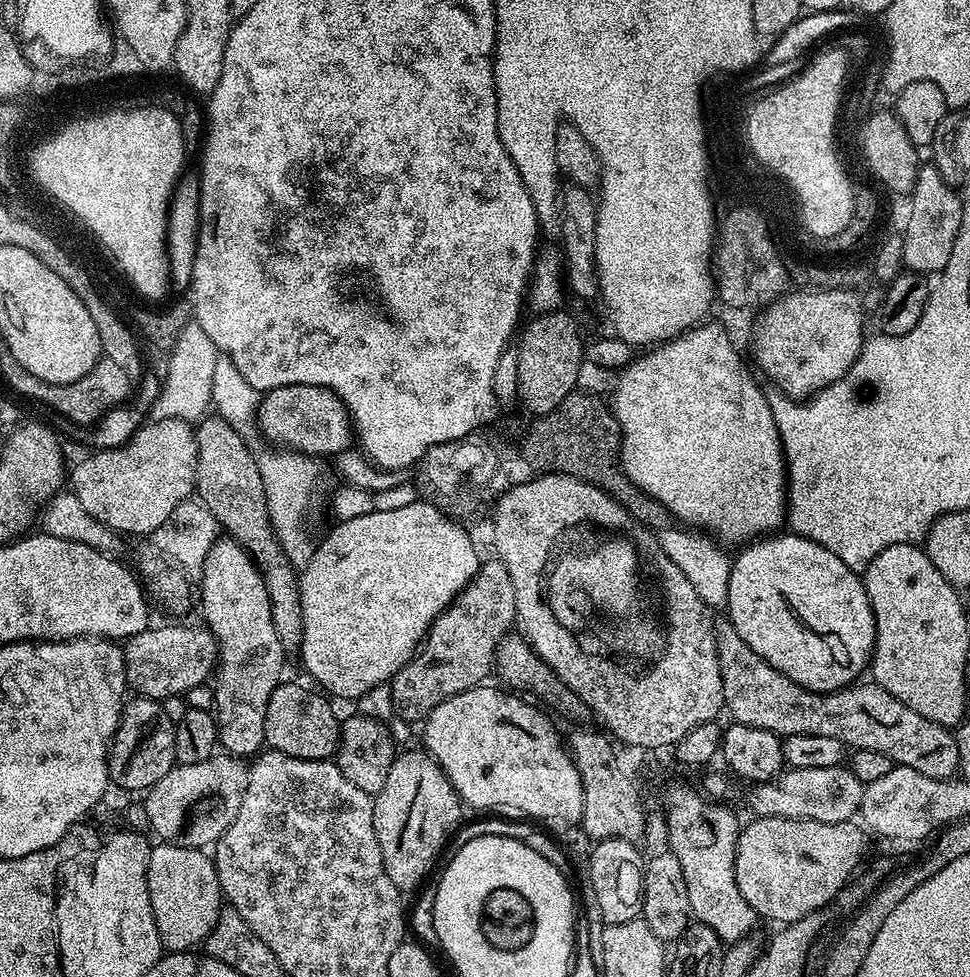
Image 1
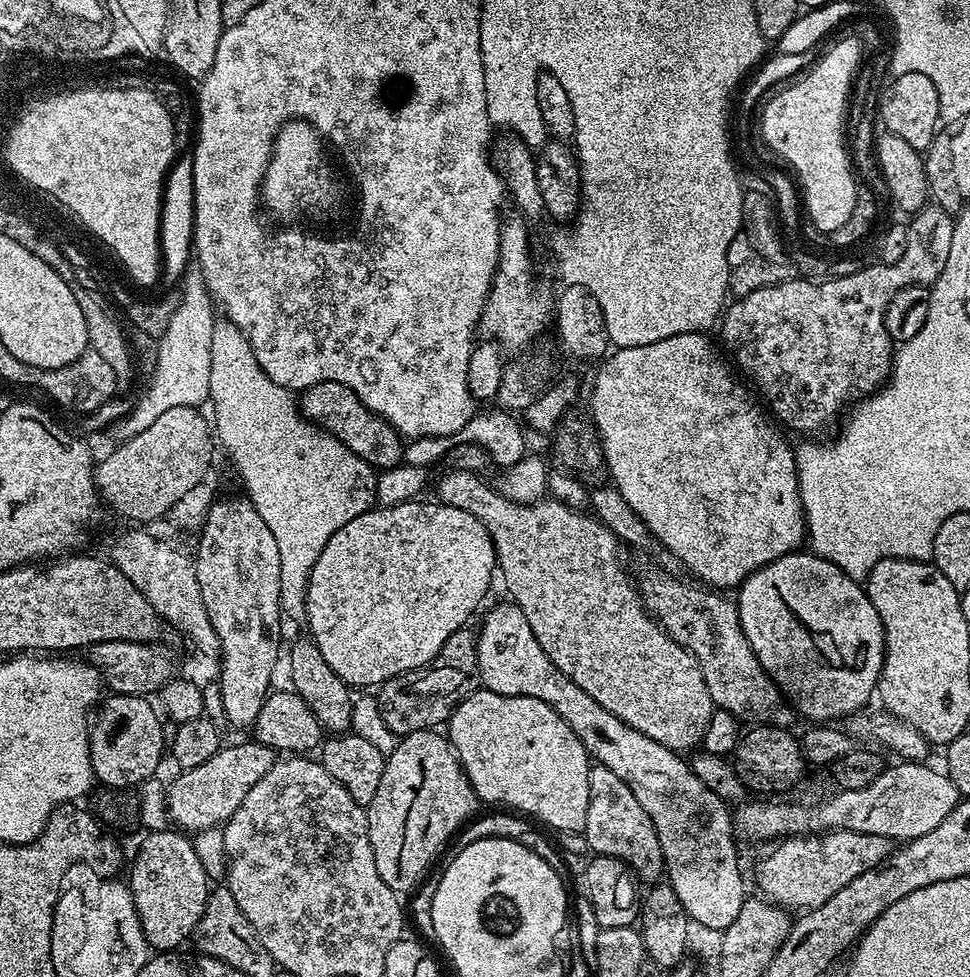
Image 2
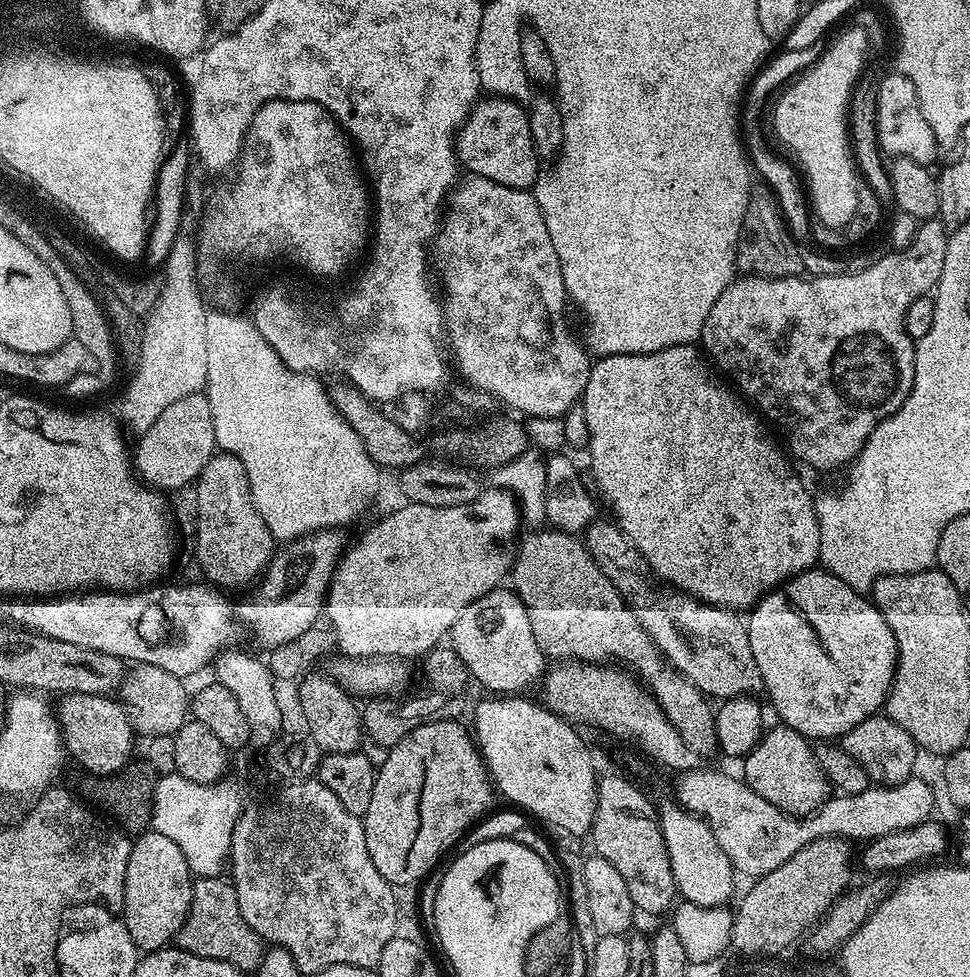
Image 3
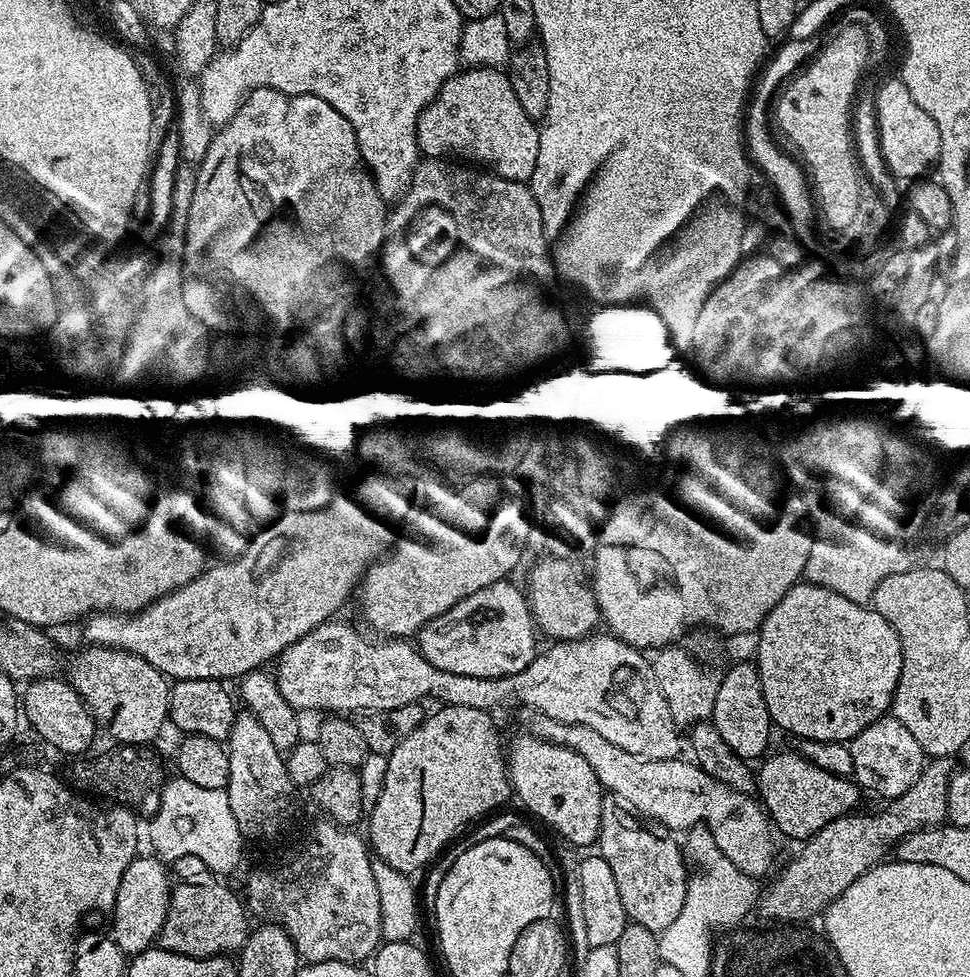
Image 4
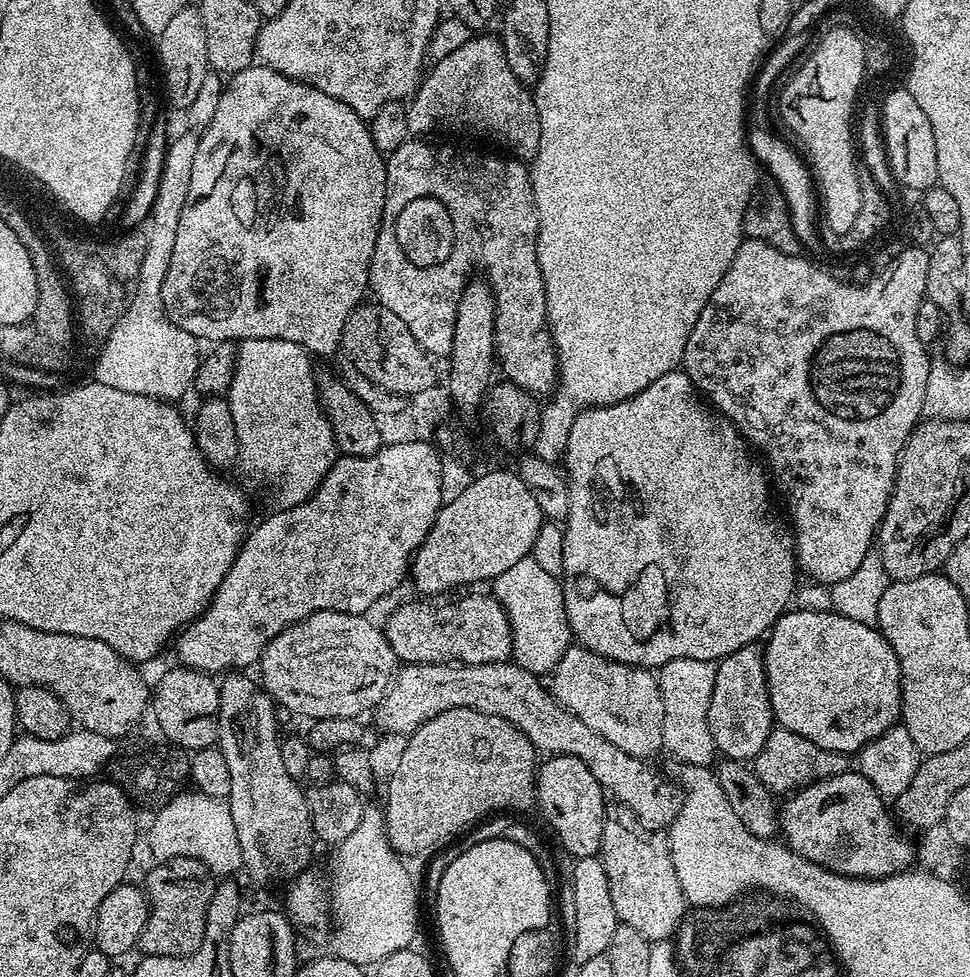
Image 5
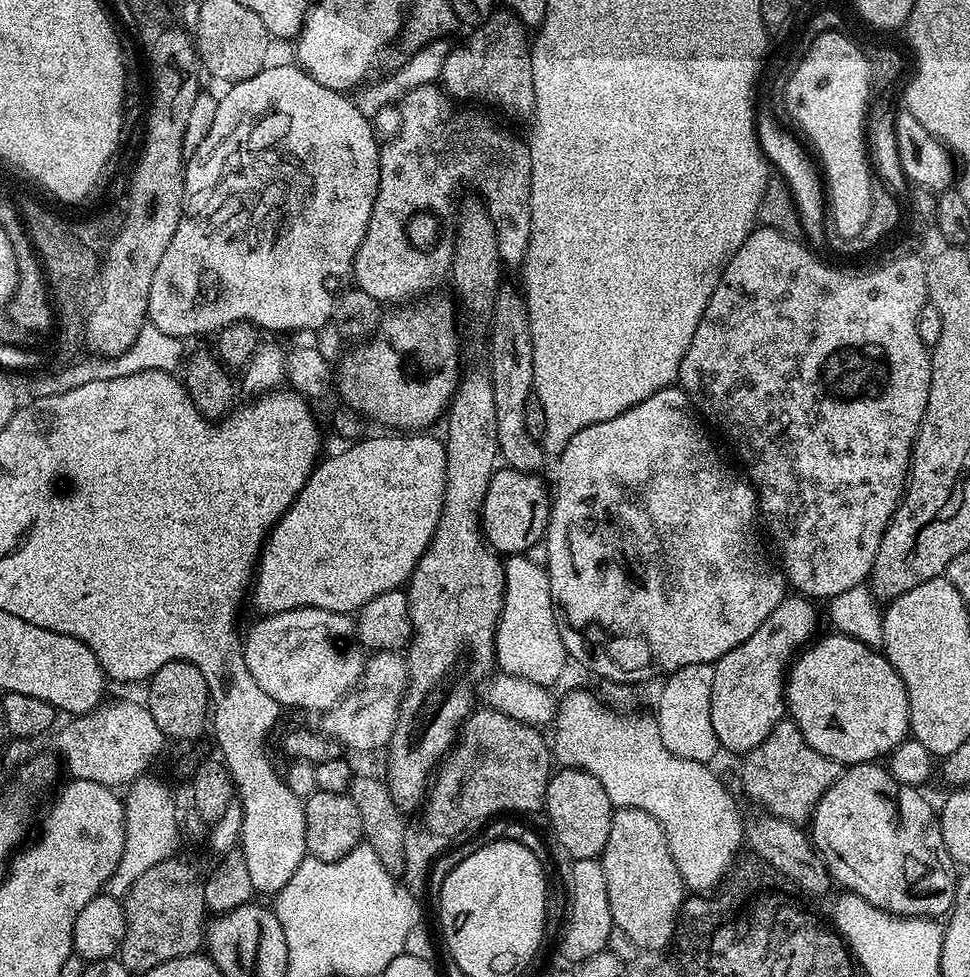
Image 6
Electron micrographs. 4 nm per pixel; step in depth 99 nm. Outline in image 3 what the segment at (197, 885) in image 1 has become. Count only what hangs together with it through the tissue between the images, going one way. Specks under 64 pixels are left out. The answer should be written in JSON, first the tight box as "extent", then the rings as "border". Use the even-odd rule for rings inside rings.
{"extent":[122,830,193,953],"border":[[[145,830],[132,840],[130,862],[126,862],[122,919],[141,953],[157,952],[175,941],[176,933],[188,917],[193,883],[192,870],[173,839],[153,830]]]}

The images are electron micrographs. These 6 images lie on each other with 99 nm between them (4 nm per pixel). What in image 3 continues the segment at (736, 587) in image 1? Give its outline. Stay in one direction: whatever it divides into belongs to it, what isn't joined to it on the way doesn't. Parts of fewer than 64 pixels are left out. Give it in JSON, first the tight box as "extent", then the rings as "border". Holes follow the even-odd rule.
{"extent":[746,566,896,742],"border":[[[817,566],[809,571],[793,576],[784,581],[778,588],[765,594],[746,616],[748,625],[748,637],[750,638],[750,650],[754,653],[754,662],[758,662],[760,677],[764,683],[763,691],[768,692],[768,700],[772,708],[777,712],[779,723],[798,730],[798,734],[807,736],[812,742],[832,742],[846,735],[858,722],[866,722],[866,718],[877,715],[885,707],[888,691],[892,688],[892,680],[896,676],[896,636],[890,630],[886,618],[877,610],[875,604],[863,592],[855,592],[842,578],[830,574],[823,567]]]}

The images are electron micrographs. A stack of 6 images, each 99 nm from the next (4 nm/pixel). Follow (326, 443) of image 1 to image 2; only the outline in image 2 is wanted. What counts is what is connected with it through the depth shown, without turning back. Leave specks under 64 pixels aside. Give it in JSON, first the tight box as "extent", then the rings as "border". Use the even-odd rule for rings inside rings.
{"extent":[298,382,405,470],"border":[[[318,382],[303,389],[298,396],[298,405],[304,419],[345,444],[360,459],[376,470],[392,468],[403,461],[405,441],[395,428],[390,427],[381,416],[375,416],[366,405],[342,382]]]}

